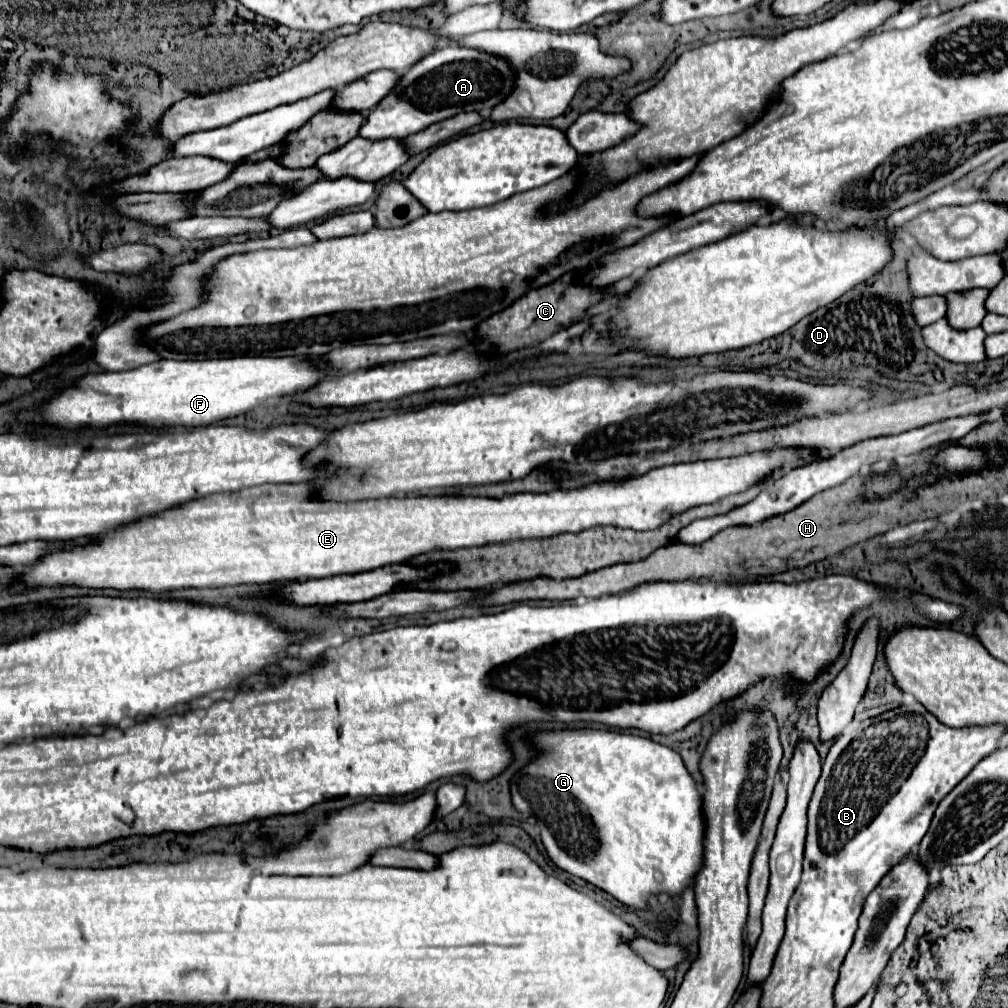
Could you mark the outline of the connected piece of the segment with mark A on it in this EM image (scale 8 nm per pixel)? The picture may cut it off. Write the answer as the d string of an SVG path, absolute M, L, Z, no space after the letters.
M448 45L430 53L424 61L416 63L402 75L396 89L384 97L376 109L368 111L360 137L372 141L386 137L404 139L462 111L476 109L478 113L490 113L490 109L500 105L514 91L514 87L516 71L508 59L472 47Z

